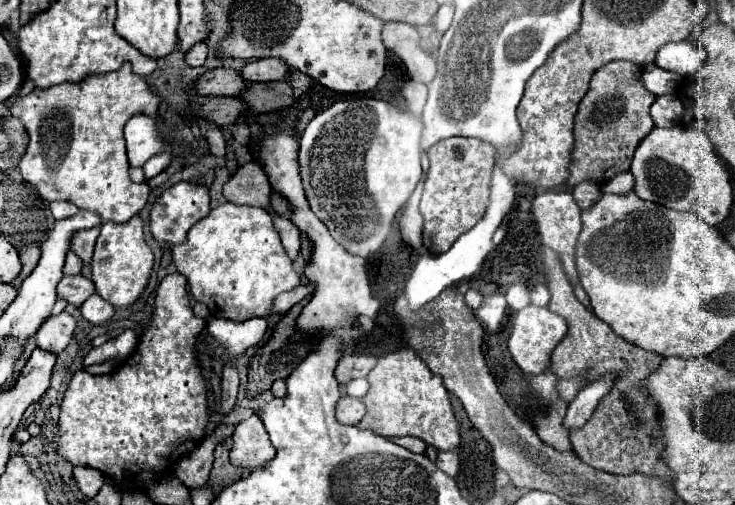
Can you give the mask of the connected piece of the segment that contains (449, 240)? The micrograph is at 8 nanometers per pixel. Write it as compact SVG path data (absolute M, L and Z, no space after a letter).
M446 138L430 150L430 170L424 182L420 214L424 216L424 246L432 254L442 254L484 216L490 196L490 178L494 168L492 144L478 138Z

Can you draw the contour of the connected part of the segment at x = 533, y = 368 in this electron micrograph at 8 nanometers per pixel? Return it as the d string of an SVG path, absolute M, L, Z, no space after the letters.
M530 304L524 310L516 312L516 316L514 316L514 330L508 340L508 350L524 374L540 374L548 366L550 354L556 348L556 344L564 338L566 330L568 330L568 326L566 326L564 318L556 316L548 308L538 308L538 306Z

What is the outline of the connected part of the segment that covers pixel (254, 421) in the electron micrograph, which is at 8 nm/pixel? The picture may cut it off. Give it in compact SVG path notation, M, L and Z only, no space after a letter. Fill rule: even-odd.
M256 414L236 426L232 440L234 444L230 452L230 462L238 468L256 470L274 458L274 448L268 432Z

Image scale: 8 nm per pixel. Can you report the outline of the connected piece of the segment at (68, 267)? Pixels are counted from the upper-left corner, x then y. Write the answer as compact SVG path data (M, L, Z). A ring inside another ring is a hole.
M70 250L66 256L66 264L64 264L64 274L80 274L82 270L82 260Z

